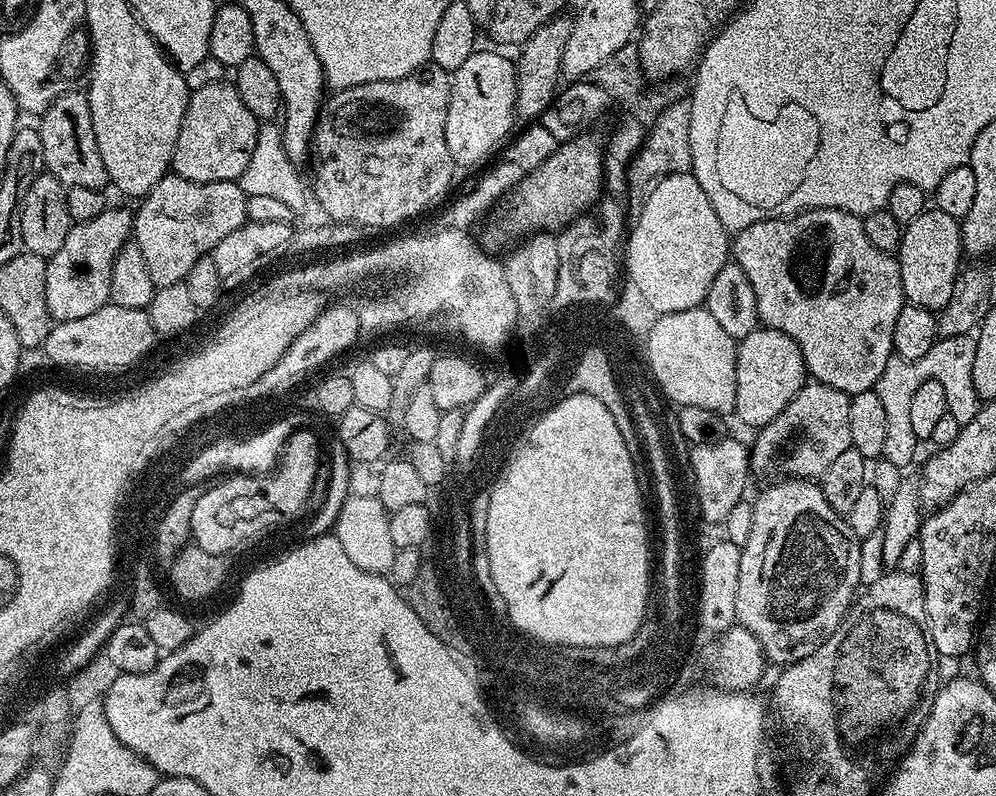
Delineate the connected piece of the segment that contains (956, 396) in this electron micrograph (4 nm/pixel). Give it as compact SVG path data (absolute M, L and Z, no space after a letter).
M969 333L954 337L937 339L920 359L904 360L901 356L893 355L886 362L886 370L882 370L882 378L878 378L875 391L886 409L886 424L904 424L904 412L910 412L908 396L913 396L918 386L924 380L942 383L946 393L948 412L963 426L974 418L980 405L977 391L974 390L973 366L974 354L977 353L975 337Z

